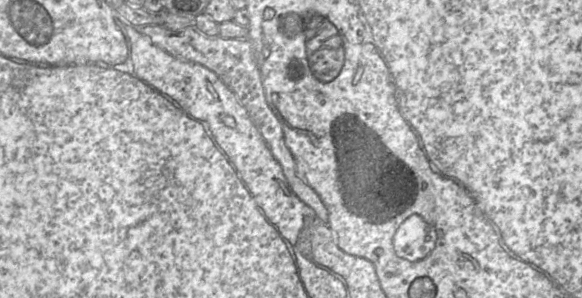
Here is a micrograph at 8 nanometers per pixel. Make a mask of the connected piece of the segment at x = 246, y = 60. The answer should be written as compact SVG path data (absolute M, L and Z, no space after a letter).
M147 25L139 29L142 34L149 37L155 45L168 54L202 65L213 71L223 81L238 98L258 128L273 157L282 167L284 176L294 194L326 222L328 214L325 205L316 191L301 176L296 160L285 143L282 125L267 103L261 72L249 39L230 39L220 36L207 37L194 26L183 30L170 30L163 25Z

